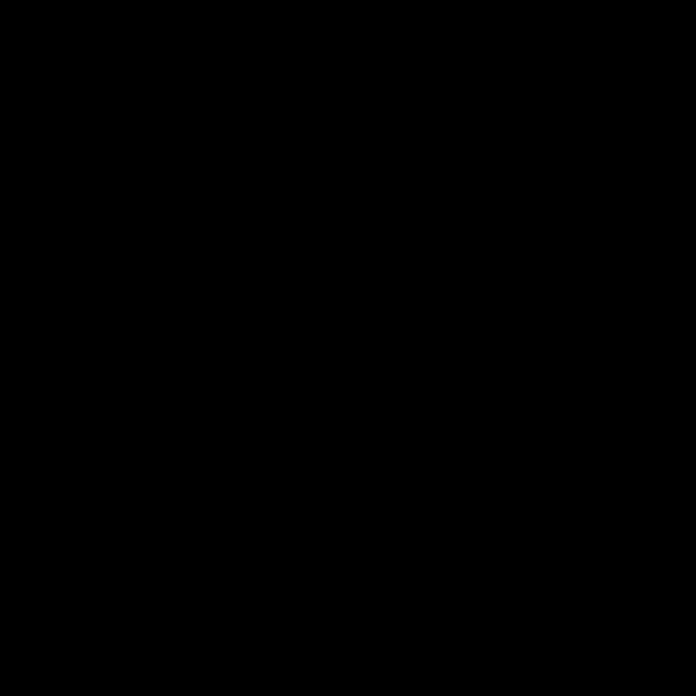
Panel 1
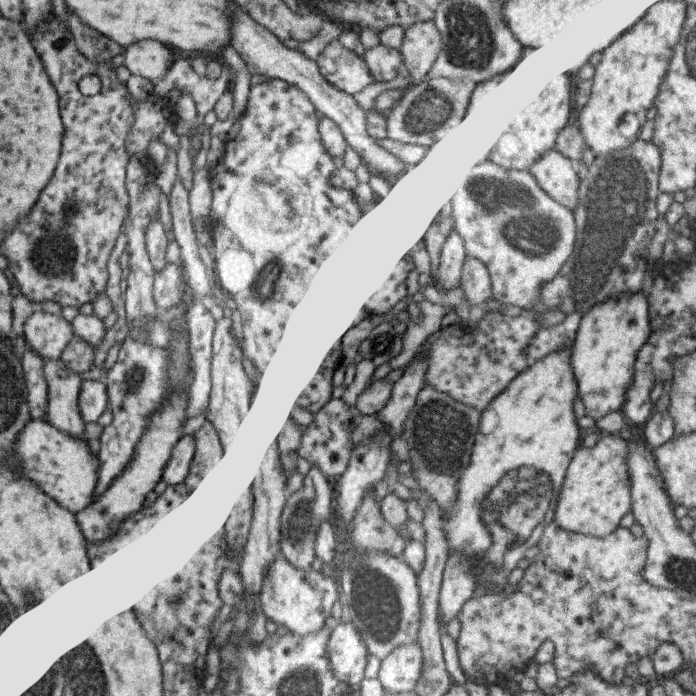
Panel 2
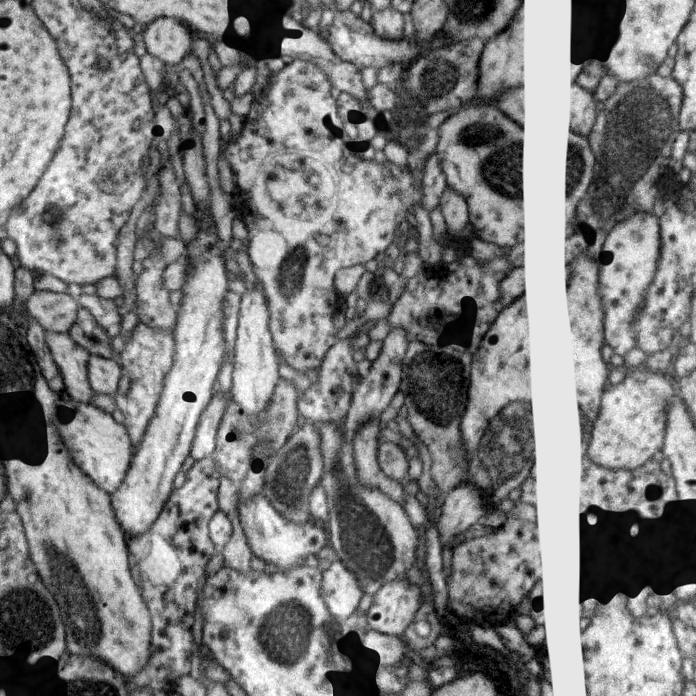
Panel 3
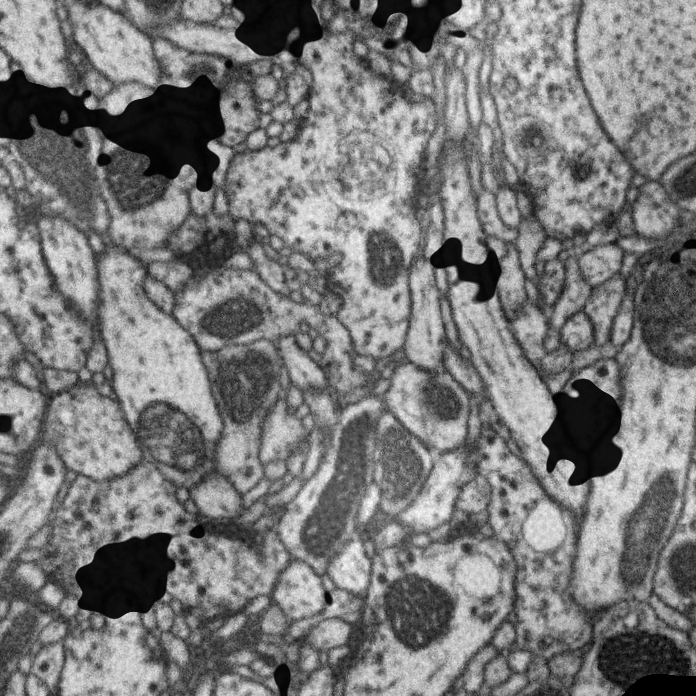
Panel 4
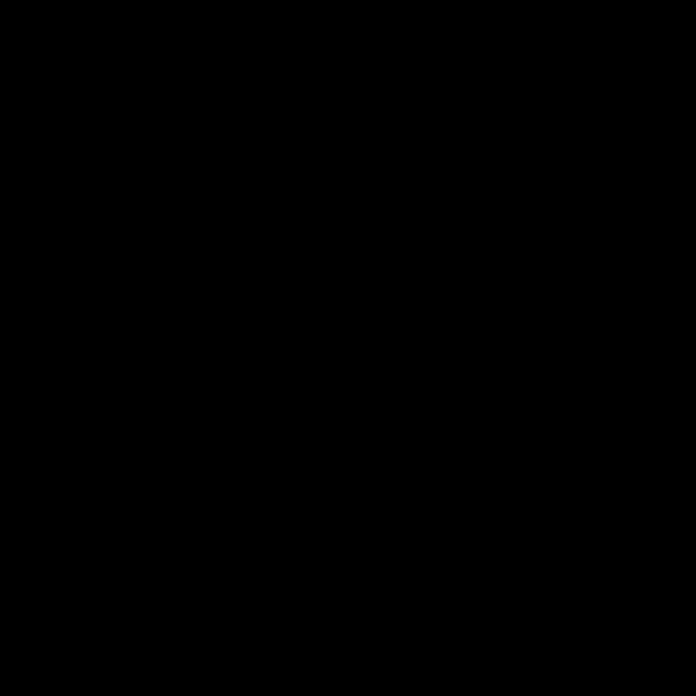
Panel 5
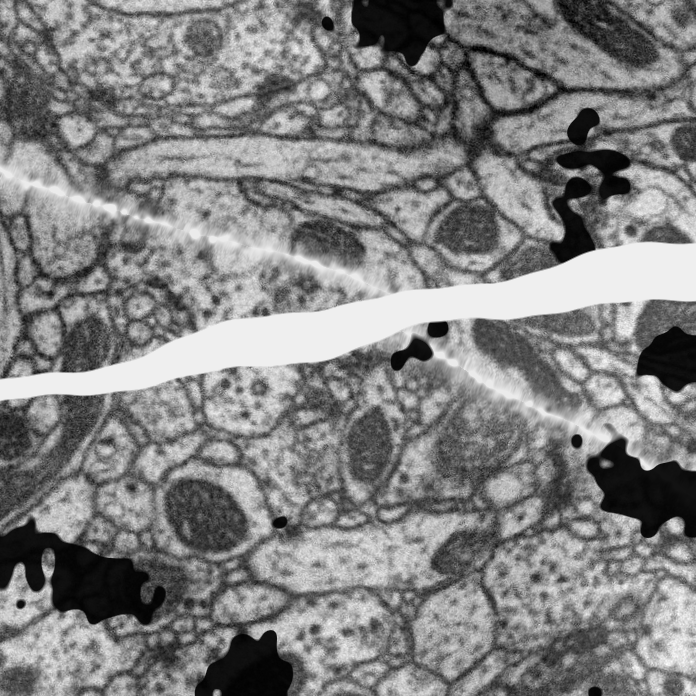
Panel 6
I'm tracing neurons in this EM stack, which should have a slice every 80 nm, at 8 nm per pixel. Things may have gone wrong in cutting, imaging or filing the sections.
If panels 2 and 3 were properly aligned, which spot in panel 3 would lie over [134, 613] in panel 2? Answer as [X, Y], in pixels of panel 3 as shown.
[131, 559]

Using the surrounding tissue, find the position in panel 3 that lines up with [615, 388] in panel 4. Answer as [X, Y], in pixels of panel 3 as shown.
[75, 435]

